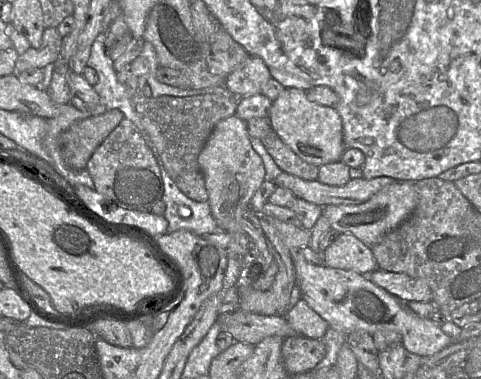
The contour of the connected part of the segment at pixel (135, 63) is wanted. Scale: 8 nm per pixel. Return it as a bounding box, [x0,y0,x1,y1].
[123,56,239,202]

